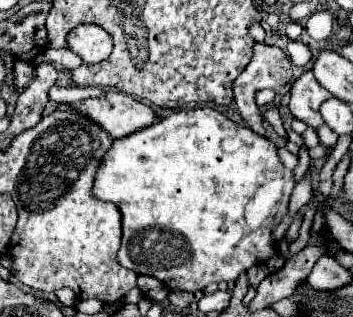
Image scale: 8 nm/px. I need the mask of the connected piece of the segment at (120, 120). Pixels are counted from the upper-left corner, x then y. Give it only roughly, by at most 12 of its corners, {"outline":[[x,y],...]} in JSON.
{"outline":[[118,91],[56,109],[74,109],[114,139],[156,121],[148,105]]}

